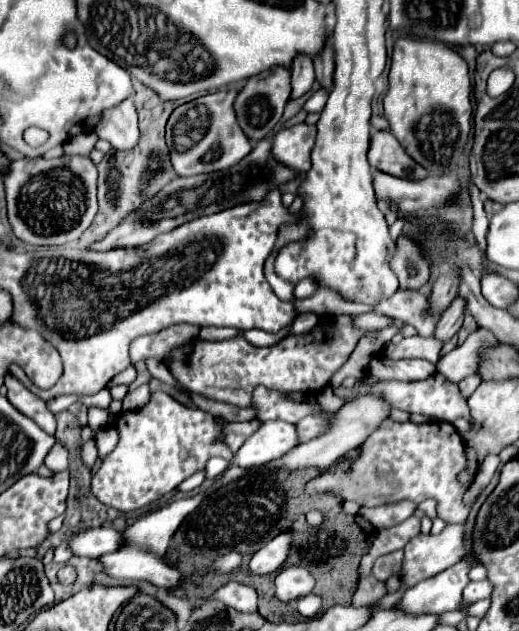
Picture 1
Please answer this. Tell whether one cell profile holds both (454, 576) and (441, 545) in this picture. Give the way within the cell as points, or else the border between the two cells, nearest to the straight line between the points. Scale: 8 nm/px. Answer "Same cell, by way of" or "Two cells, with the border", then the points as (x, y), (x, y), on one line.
Two cells, with the border (426, 580), (442, 573), (445, 569), (449, 569), (449, 567), (458, 563), (461, 559), (473, 555)

